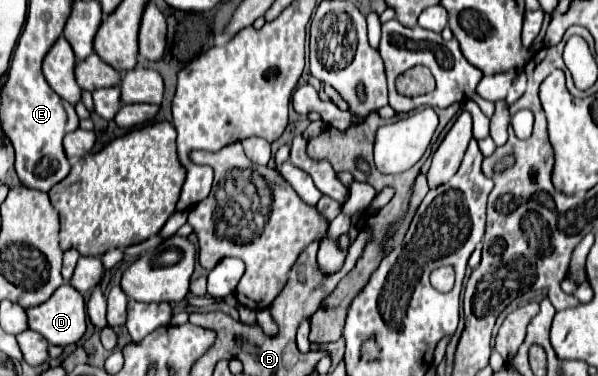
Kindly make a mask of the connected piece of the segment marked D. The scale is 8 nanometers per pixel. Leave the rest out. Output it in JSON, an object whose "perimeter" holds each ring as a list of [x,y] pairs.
{"perimeter":[[[62,284],[50,300],[28,312],[28,324],[50,344],[76,344],[86,332],[86,300],[70,284]]]}

